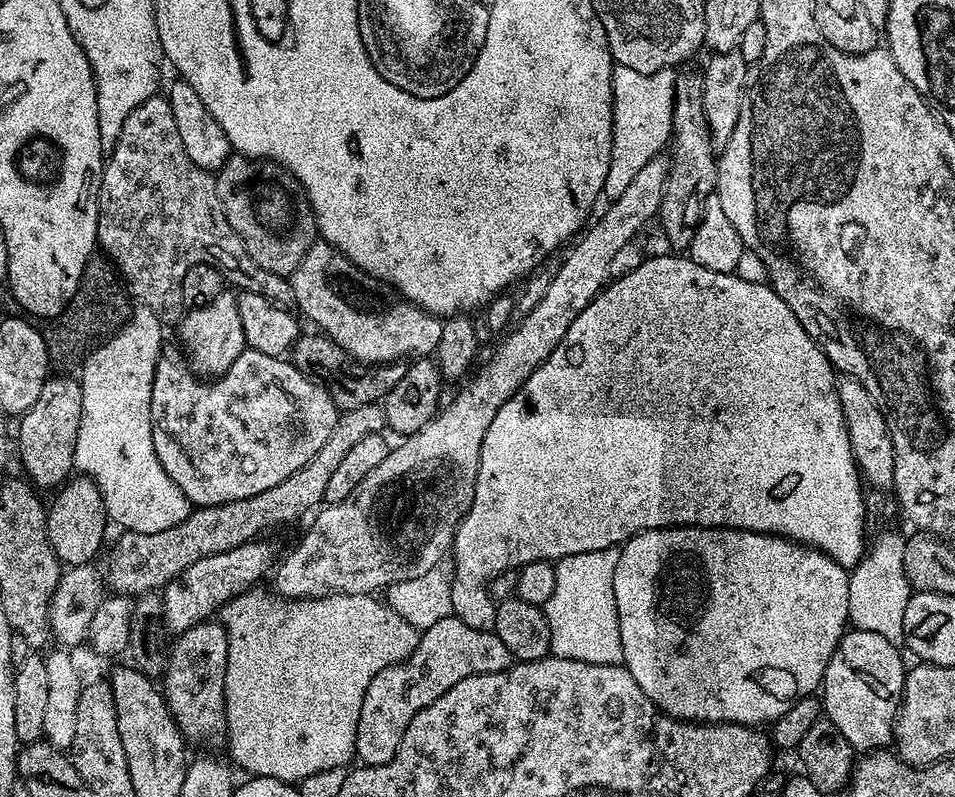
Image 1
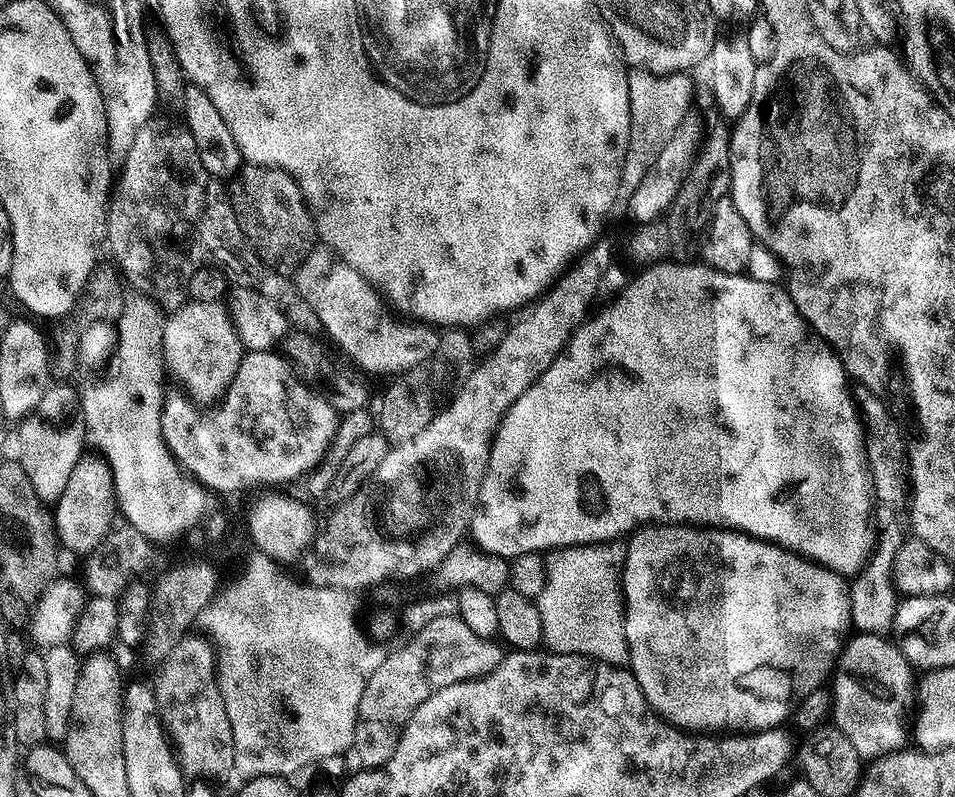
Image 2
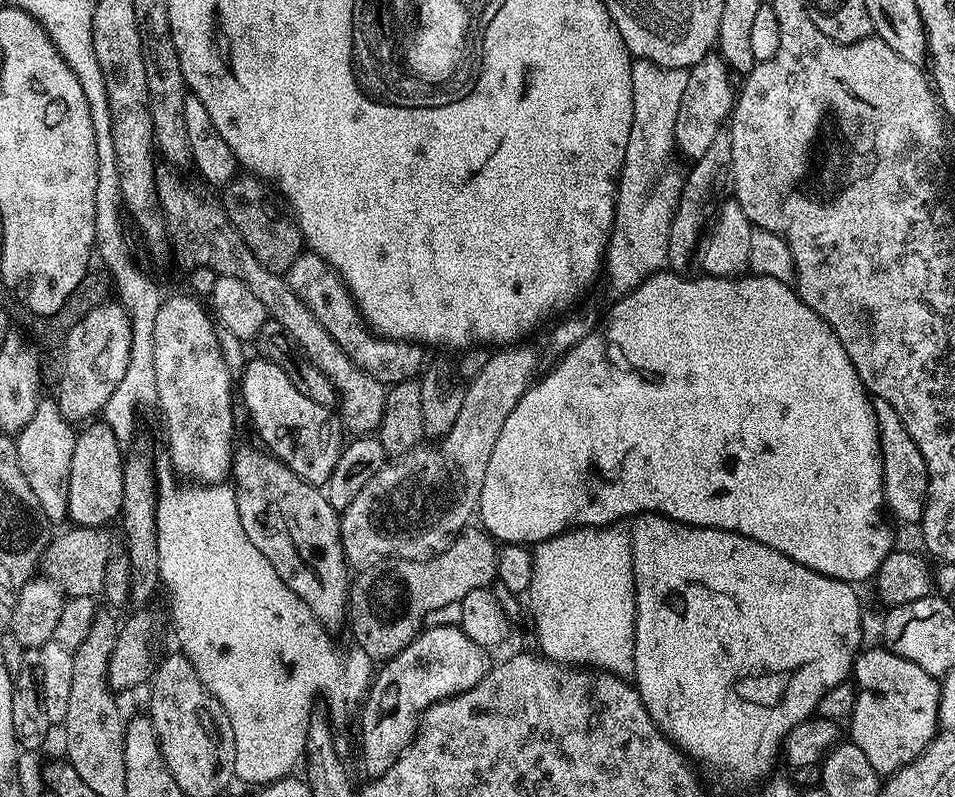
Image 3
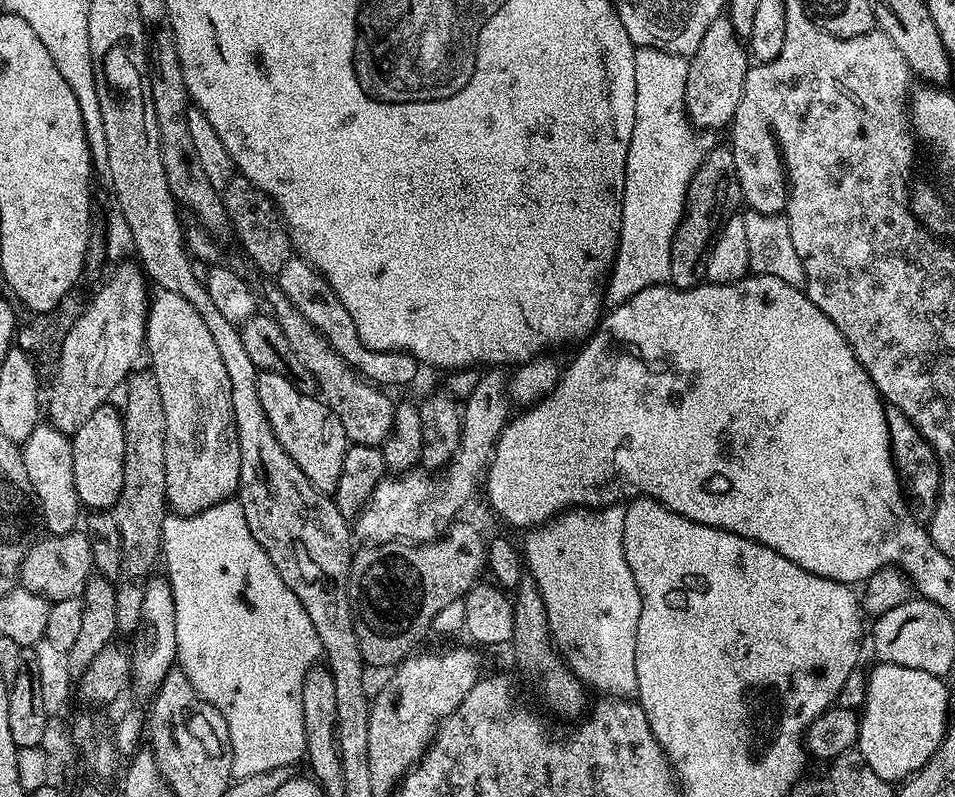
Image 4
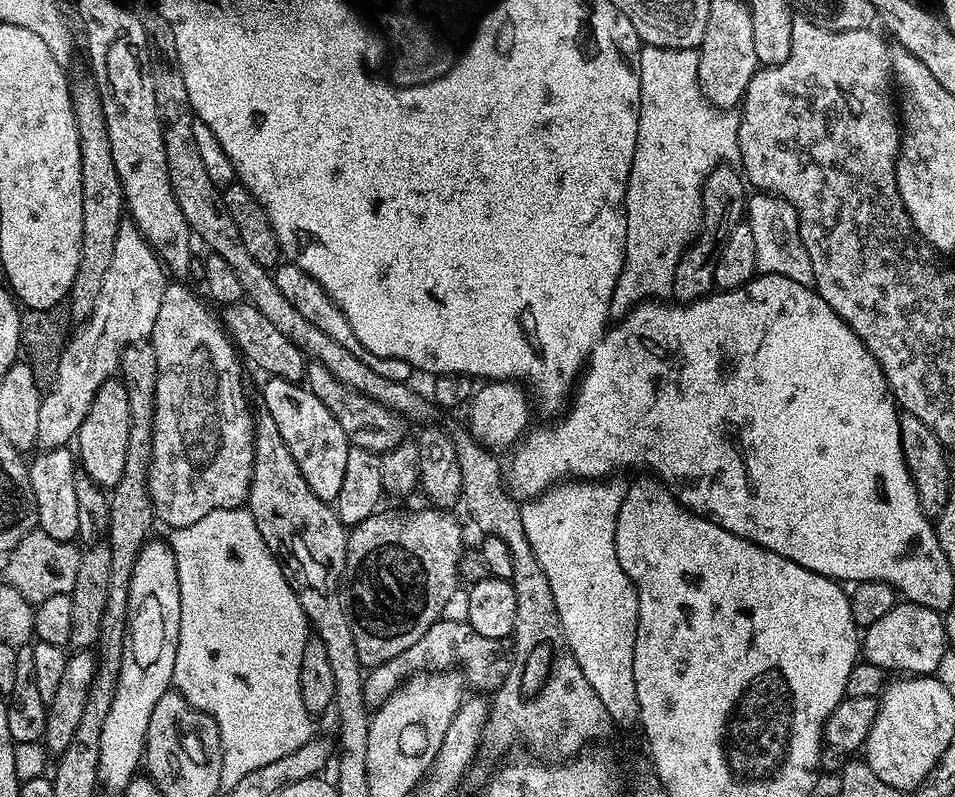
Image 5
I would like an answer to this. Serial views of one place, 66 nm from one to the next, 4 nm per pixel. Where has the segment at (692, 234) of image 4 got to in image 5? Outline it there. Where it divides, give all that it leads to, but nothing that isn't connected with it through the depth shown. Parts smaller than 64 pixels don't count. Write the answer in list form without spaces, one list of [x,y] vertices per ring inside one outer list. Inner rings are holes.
[[[731,163],[719,164],[704,180],[702,186],[703,231],[684,249],[682,258],[674,270],[671,295],[677,301],[700,300],[713,291],[716,283],[714,266],[716,265],[718,245],[722,240],[720,224],[731,226],[741,219],[740,211],[744,208],[744,188],[746,189],[745,177]]]

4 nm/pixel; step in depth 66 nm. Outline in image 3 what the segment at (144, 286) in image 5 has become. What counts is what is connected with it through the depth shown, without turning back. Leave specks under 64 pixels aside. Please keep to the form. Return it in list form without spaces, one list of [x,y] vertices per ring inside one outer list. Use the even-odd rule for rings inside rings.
[[[105,302],[90,310],[70,330],[64,343],[64,373],[60,376],[58,385],[58,403],[62,414],[67,420],[79,422],[87,421],[103,409],[122,382],[128,369],[130,346],[132,345],[132,321],[128,319],[127,311],[119,302]]]

